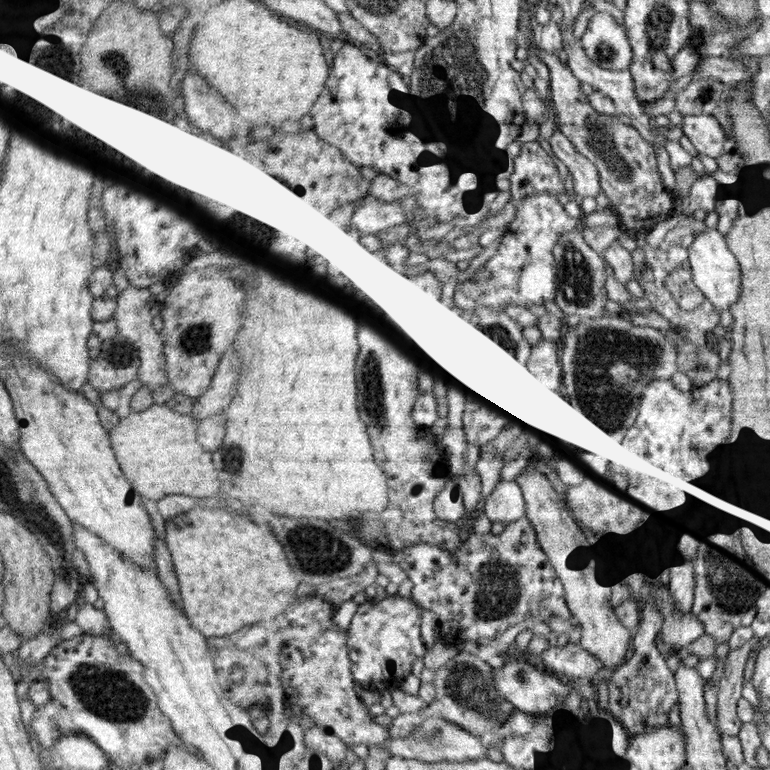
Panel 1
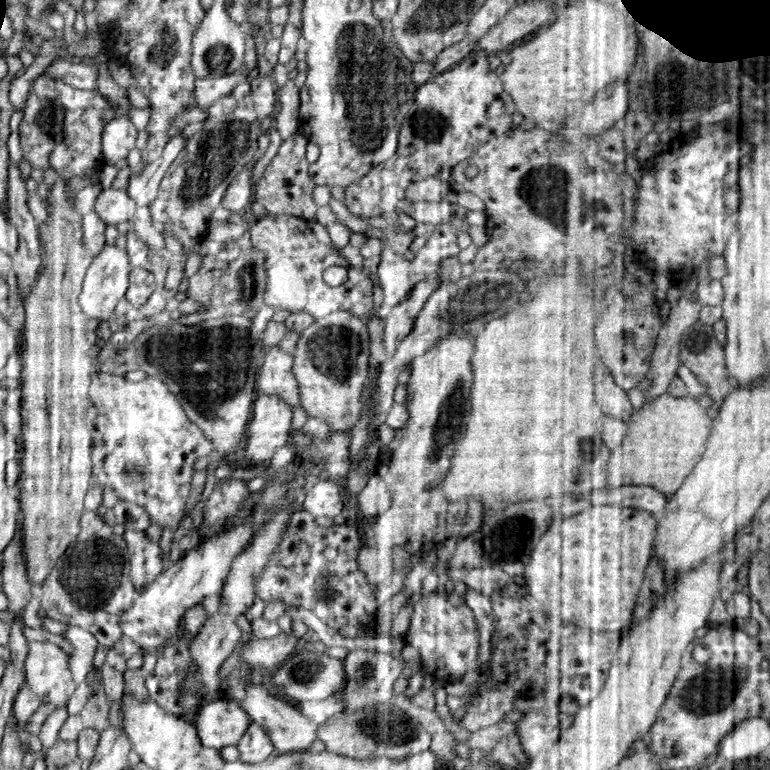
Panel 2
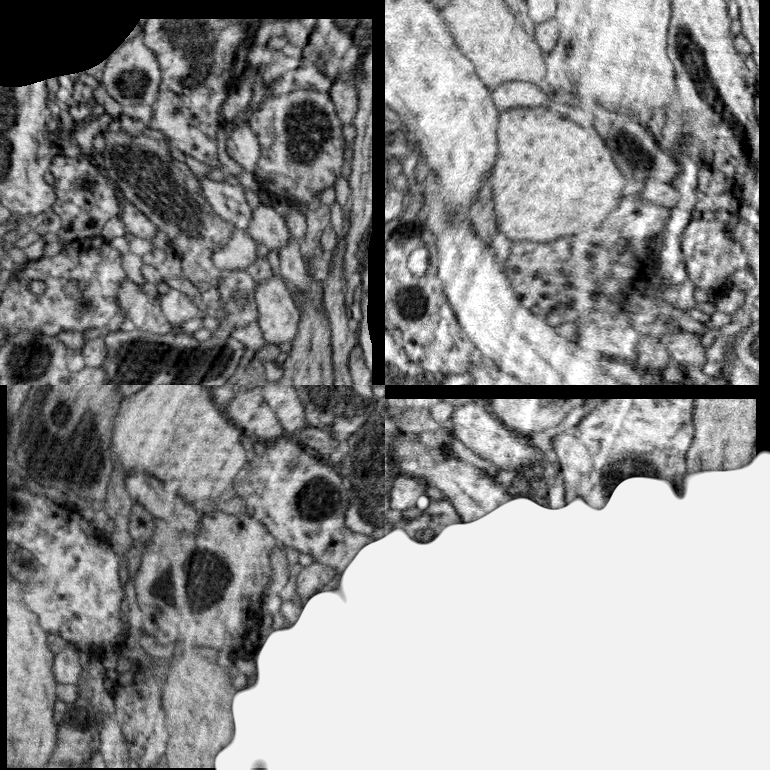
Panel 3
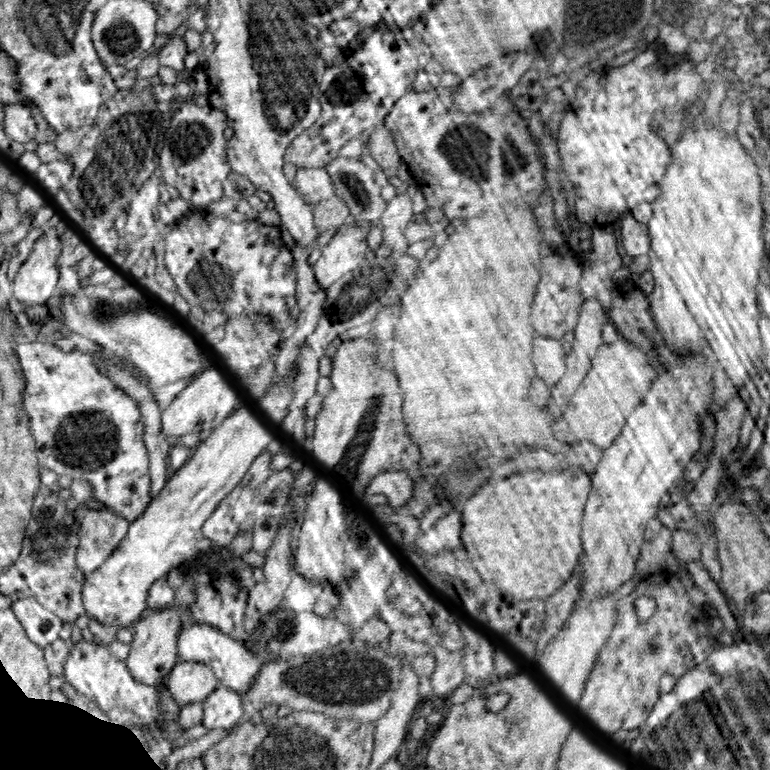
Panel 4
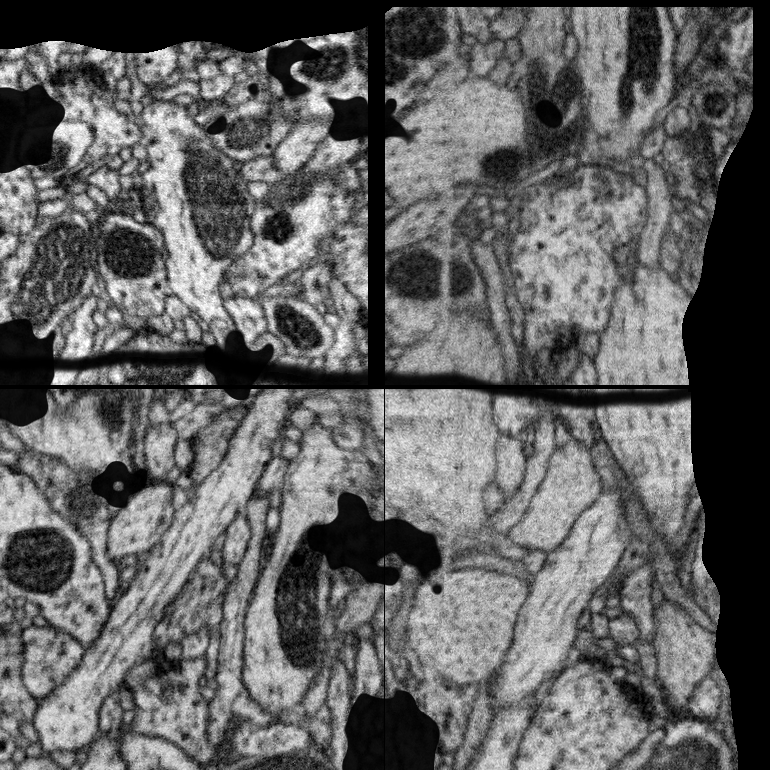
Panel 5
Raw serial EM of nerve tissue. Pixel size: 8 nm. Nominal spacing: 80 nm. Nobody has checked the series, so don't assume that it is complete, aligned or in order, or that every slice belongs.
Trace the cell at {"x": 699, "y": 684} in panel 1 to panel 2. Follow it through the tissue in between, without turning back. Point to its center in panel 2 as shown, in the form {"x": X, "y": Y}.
{"x": 112, "y": 758}

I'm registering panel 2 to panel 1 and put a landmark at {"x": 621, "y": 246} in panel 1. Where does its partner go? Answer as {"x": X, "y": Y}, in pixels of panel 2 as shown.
{"x": 203, "y": 250}

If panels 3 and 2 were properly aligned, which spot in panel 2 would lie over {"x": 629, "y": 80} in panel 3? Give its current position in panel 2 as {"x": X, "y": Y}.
{"x": 515, "y": 466}

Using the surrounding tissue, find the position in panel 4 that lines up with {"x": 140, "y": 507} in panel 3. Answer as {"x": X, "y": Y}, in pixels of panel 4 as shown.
{"x": 528, "y": 78}

